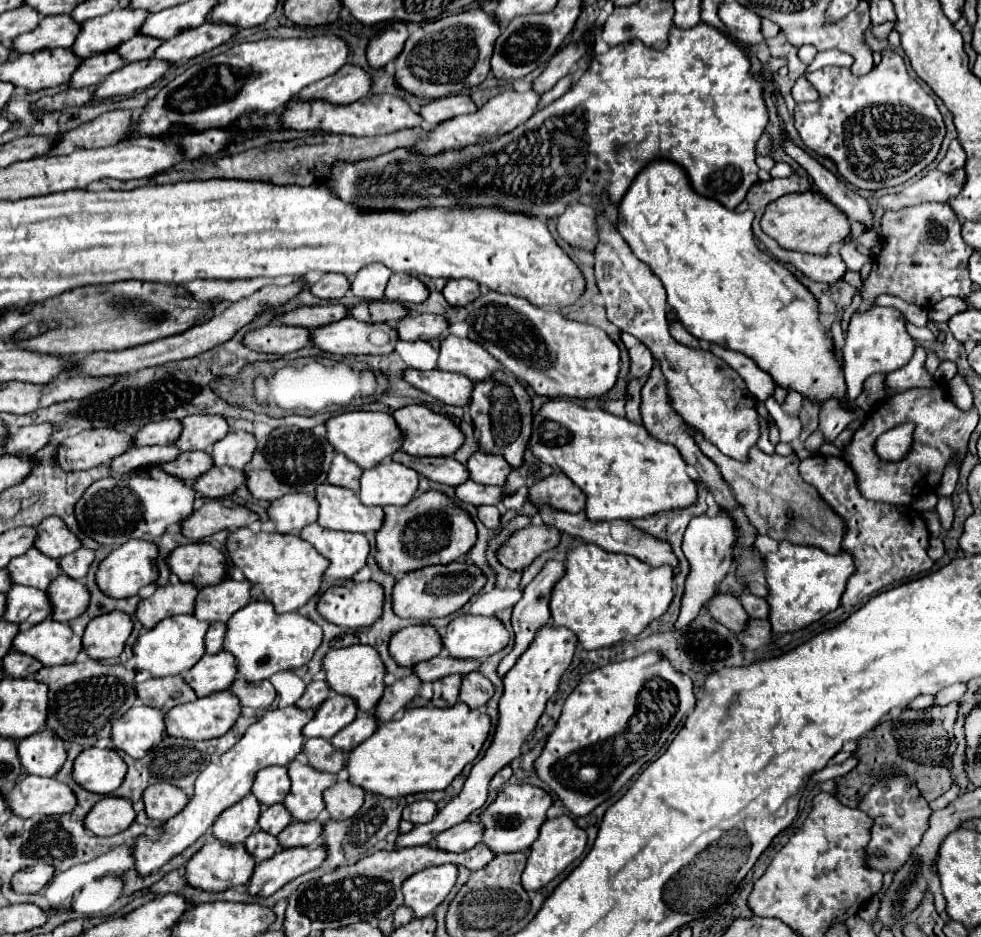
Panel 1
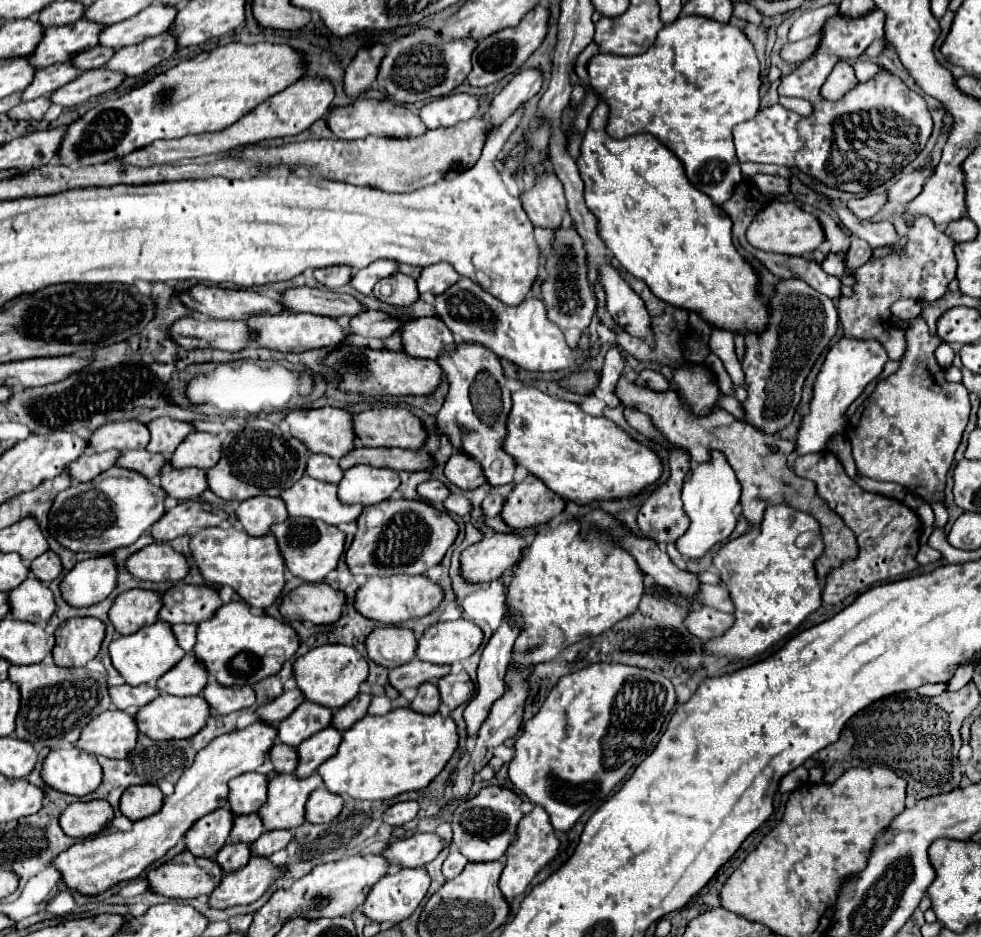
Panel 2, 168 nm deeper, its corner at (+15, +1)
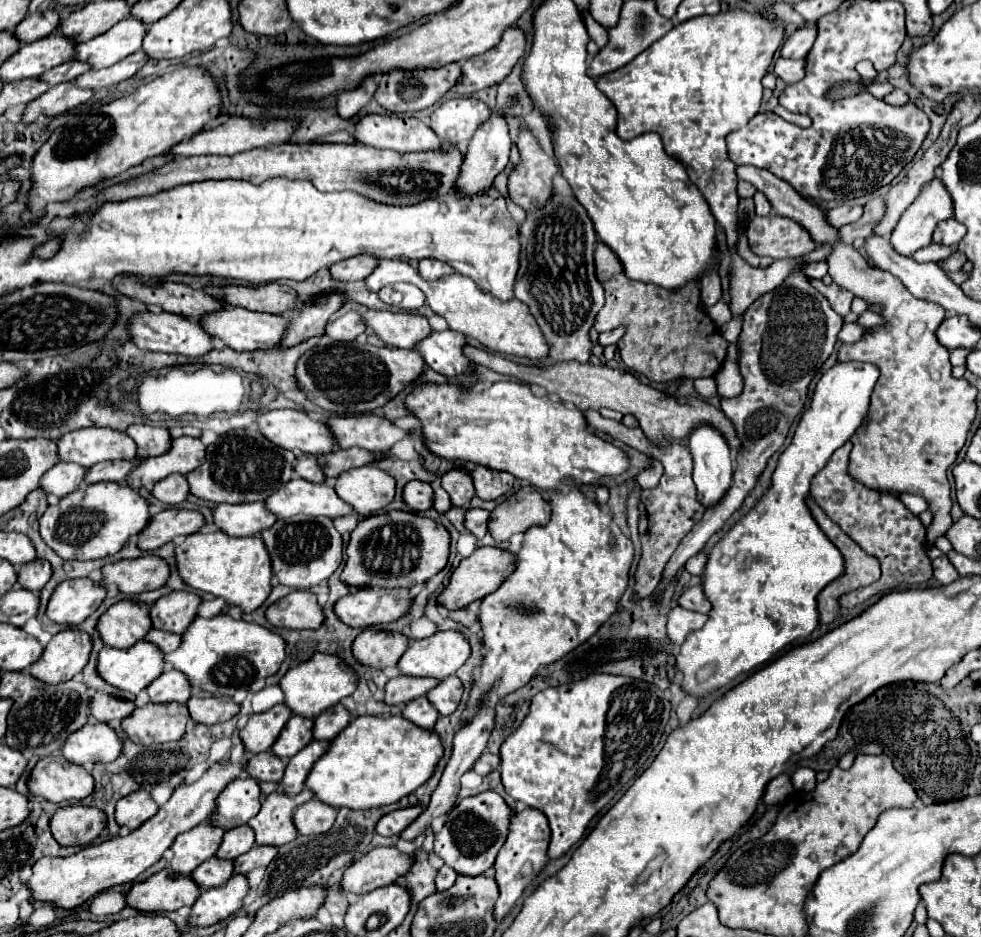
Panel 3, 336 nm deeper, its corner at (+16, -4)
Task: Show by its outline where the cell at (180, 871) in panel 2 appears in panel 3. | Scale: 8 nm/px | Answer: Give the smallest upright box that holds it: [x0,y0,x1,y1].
[126,869,200,913]

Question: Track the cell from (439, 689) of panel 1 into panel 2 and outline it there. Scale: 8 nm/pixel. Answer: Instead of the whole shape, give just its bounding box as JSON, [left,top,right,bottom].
[411,682,441,714]

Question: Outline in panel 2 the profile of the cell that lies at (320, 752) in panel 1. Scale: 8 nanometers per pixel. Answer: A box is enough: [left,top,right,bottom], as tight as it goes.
[269,744,299,774]

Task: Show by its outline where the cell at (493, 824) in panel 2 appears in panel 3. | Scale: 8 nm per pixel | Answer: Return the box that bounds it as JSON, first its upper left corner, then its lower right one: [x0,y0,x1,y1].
[434,791,512,875]

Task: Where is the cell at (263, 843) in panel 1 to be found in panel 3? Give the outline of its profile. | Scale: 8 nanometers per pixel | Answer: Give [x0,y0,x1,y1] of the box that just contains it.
[190,859,232,889]

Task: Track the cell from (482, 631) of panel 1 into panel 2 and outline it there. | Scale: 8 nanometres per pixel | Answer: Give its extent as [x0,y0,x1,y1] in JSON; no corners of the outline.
[417,618,483,664]

